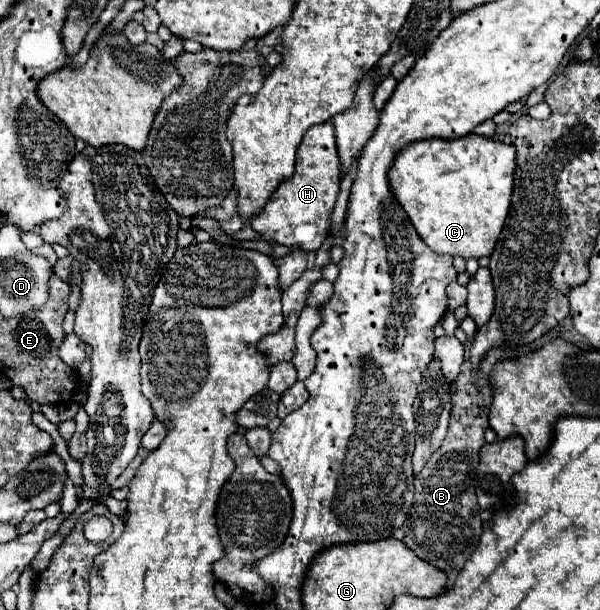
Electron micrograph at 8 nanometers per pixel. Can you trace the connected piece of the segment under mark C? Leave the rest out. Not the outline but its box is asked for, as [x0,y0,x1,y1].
[389,133,513,259]

